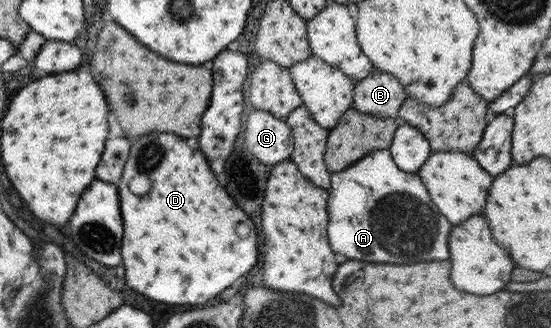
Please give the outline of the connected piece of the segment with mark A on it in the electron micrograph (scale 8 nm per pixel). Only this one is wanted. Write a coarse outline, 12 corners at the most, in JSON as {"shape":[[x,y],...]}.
{"shape":[[389,149],[330,173],[331,251],[447,259],[452,224]]}

